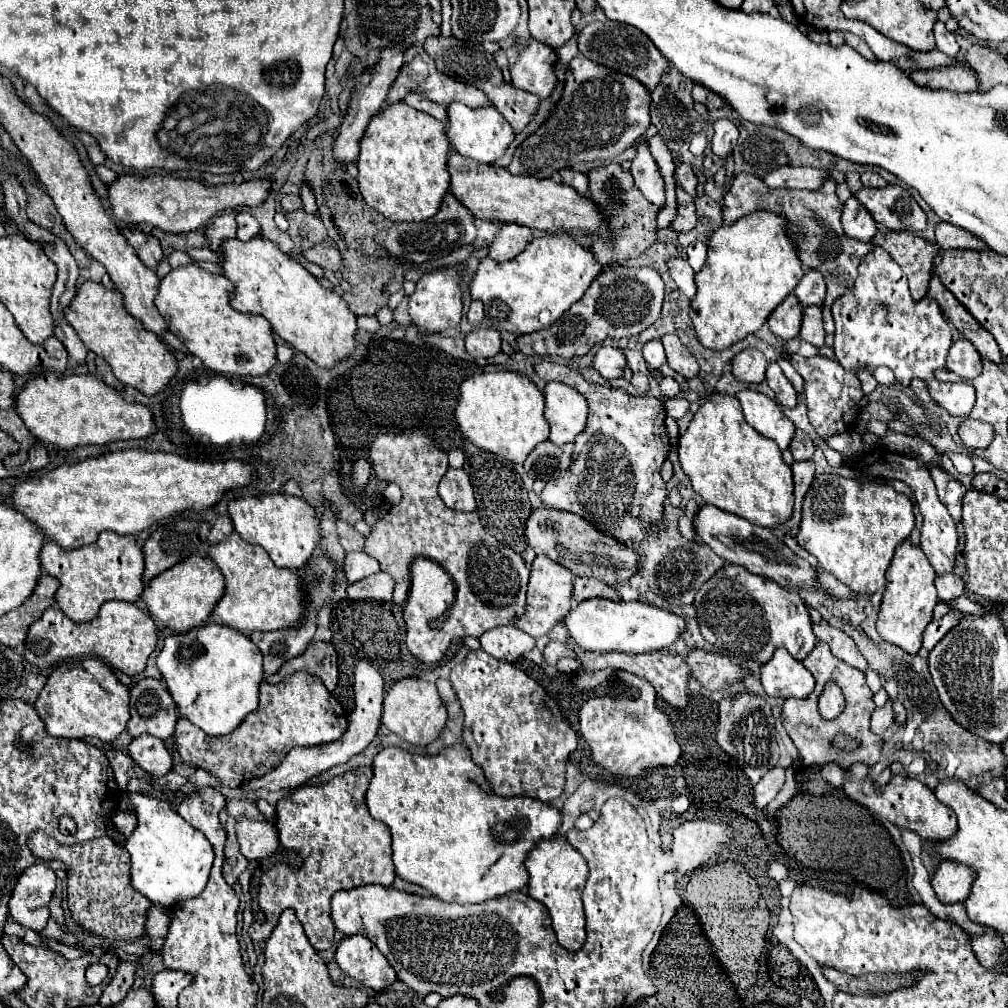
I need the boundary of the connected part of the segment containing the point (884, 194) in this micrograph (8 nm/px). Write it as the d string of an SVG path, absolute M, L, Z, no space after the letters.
M886 185L882 189L862 187L856 199L870 211L876 223L892 231L924 231L926 213L916 199L900 185Z

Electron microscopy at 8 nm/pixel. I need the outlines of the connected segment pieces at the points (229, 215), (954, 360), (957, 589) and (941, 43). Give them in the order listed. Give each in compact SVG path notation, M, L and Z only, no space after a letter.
M224 211L220 213L216 219L212 219L206 225L206 239L208 239L208 247L218 251L220 243L224 239L234 239L236 237L236 215L232 211Z
M960 339L950 347L946 367L964 379L974 379L982 373L982 357L972 343Z
M944 573L936 577L936 589L938 589L938 599L940 601L952 601L960 595L964 595L964 585L962 579L956 573Z
M936 21L936 25L934 25L934 37L936 37L936 49L940 49L942 53L946 53L950 57L956 57L960 53L960 45L956 43L954 35L946 31L946 27L944 27L942 21Z

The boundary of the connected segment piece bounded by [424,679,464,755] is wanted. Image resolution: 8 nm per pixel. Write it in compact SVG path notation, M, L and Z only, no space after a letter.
M440 679L440 683L436 683L436 687L438 687L438 693L440 693L440 697L444 701L446 711L448 711L448 721L446 721L446 727L440 731L440 737L434 739L430 743L430 747L428 745L424 747L426 755L436 755L444 747L462 743L462 719L464 719L464 713L462 713L462 707L458 703L458 697L456 697L456 693L454 693L448 679Z

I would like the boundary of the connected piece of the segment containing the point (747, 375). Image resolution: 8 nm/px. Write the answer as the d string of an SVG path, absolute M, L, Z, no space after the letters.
M744 349L732 359L732 375L746 385L756 385L764 381L768 361L758 349Z

